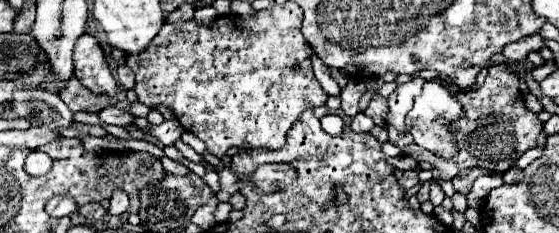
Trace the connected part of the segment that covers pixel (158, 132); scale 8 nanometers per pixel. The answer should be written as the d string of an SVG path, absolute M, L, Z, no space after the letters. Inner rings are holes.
M165 120L163 124L159 124L159 126L149 126L149 128L145 128L145 132L147 134L151 134L153 138L157 138L163 146L173 146L175 144L175 140L183 134L183 128L179 126L179 122L175 122L175 120Z

